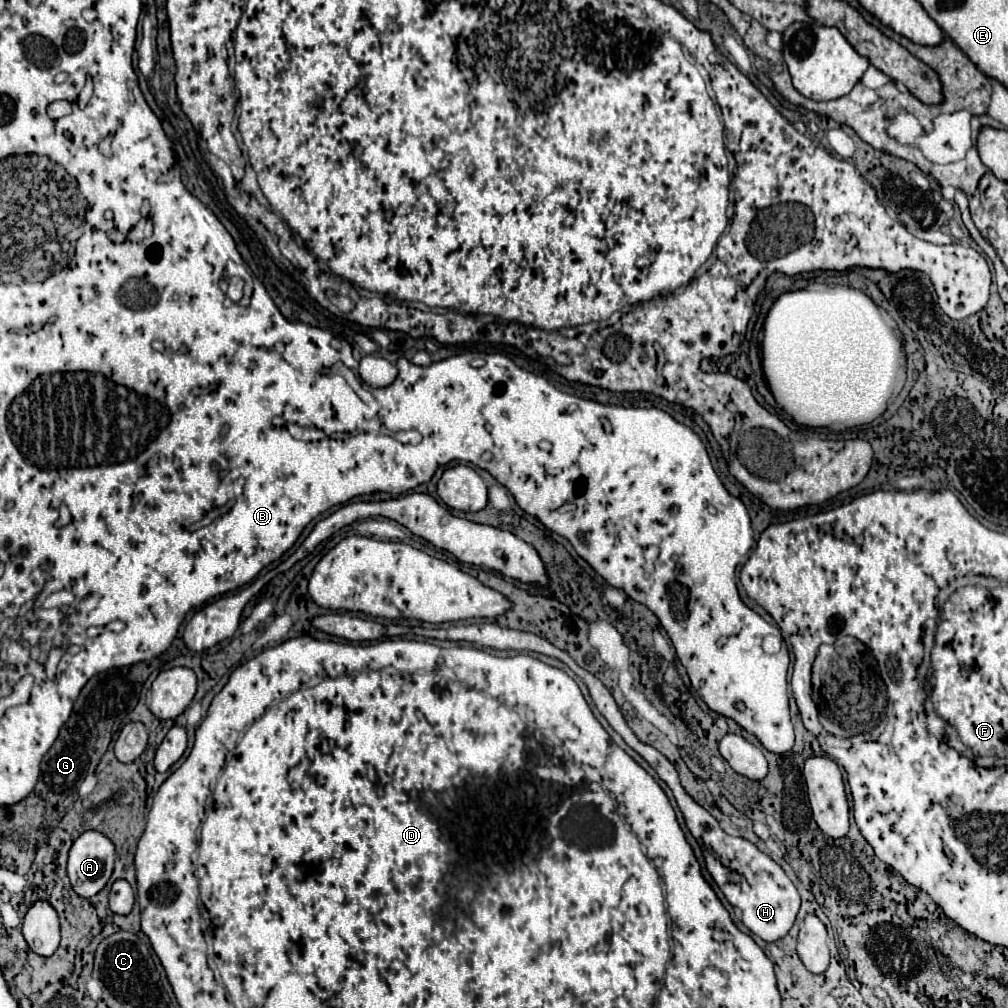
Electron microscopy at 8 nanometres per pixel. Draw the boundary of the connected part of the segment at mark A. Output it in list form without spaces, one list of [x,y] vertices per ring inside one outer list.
[[[95,830],[81,834],[69,852],[67,874],[73,890],[83,898],[91,898],[103,890],[111,878],[113,860],[115,846],[107,836]]]

